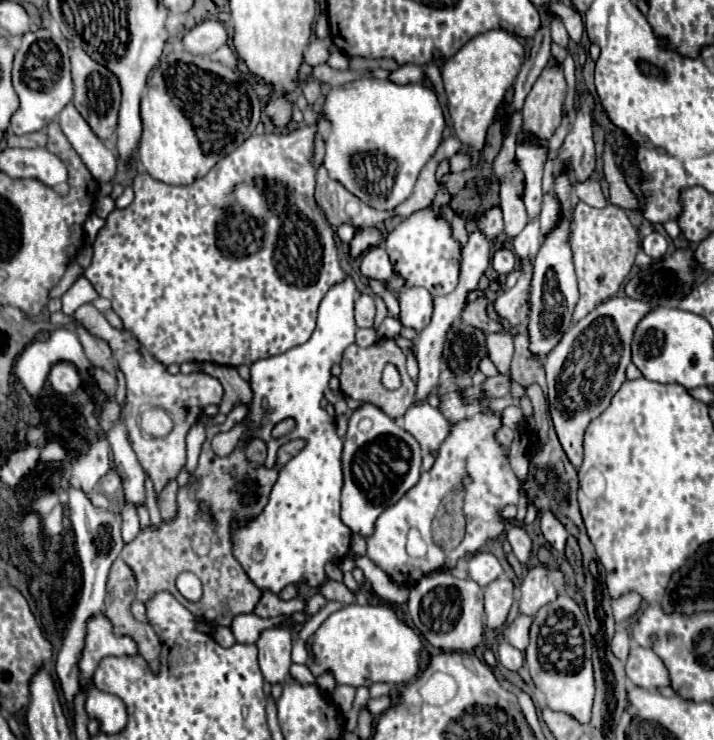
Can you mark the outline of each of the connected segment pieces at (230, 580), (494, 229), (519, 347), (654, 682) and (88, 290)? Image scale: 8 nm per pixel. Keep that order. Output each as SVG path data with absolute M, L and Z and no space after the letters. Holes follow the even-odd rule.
M236 405L222 425L206 427L206 443L200 453L196 473L190 477L186 487L178 491L178 515L170 523L162 523L160 529L142 529L140 535L124 545L120 557L132 569L136 579L136 599L146 603L152 593L172 591L172 595L198 619L214 625L230 627L232 619L240 613L252 613L260 599L260 589L248 579L242 565L232 555L230 543L230 521L256 517L268 503L268 493L276 483L278 473L274 469L258 467L252 469L244 457L244 443L228 457L218 457L210 449L210 441L216 433L230 431L248 413L246 405ZM184 571L194 573L204 587L202 599L192 603L176 589L176 577Z
M492 207L486 213L484 231L488 233L488 237L492 237L492 241L496 239L496 235L500 235L504 231L504 221L502 221L502 209L500 207Z
M524 333L514 337L514 357L512 357L510 373L512 379L518 381L520 385L538 383L542 385L542 389L546 389L546 377L542 365L540 361L536 361L536 357L532 357L532 353L528 353L528 335Z
M634 645L630 649L628 661L626 661L626 677L642 687L642 689L656 689L656 687L668 687L668 671L664 669L664 663L656 653Z
M80 275L72 283L72 287L62 295L62 313L64 315L72 315L80 305L90 303L94 299L98 299L96 289L92 287L92 283L84 275Z

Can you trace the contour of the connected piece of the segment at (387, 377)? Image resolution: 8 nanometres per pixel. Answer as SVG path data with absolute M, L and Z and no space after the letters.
M386 365L382 373L382 385L386 389L398 389L400 387L400 373L394 365Z

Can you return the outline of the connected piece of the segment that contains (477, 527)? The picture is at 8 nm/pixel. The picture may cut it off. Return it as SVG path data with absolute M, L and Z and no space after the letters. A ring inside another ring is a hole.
M444 369L442 371L442 385L438 387L438 395L442 397L440 411L454 423L450 435L442 443L436 463L430 471L420 475L420 481L392 507L388 507L376 521L374 535L366 539L368 543L368 557L382 567L384 573L390 575L392 581L398 585L414 585L420 581L422 575L432 573L444 567L446 555L444 551L432 541L432 519L440 505L440 501L454 489L454 485L462 485L464 489L464 515L466 515L466 549L470 553L478 551L488 539L498 537L504 531L504 523L498 511L506 505L518 503L518 477L508 465L506 447L500 445L494 437L496 429L502 425L498 415L486 415L480 401L470 405L460 401L456 389L456 377ZM409 531L419 533L425 542L427 552L410 556L406 551Z

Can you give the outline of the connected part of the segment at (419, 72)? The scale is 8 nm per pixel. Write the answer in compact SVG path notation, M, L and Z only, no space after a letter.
M402 65L396 71L388 75L388 81L396 85L408 85L408 83L420 83L424 81L424 69L420 65Z

